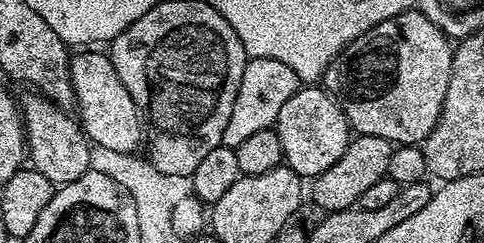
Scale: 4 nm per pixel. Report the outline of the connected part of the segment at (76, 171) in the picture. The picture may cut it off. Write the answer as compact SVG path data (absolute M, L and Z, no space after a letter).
M27 92L21 98L21 113L23 130L27 134L26 157L29 159L30 169L41 172L41 176L56 184L77 180L92 169L89 160L92 143L87 141L82 125L68 111L54 106L42 94Z

